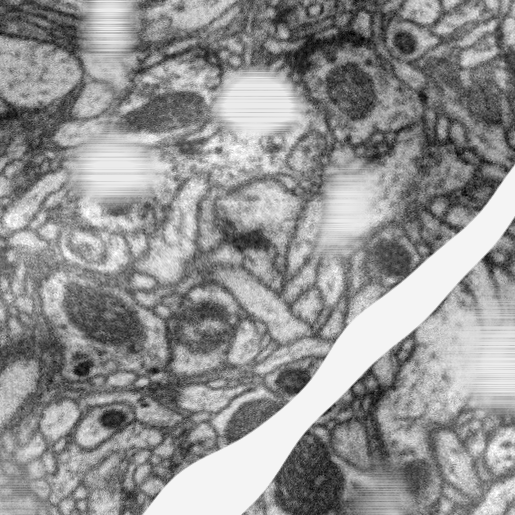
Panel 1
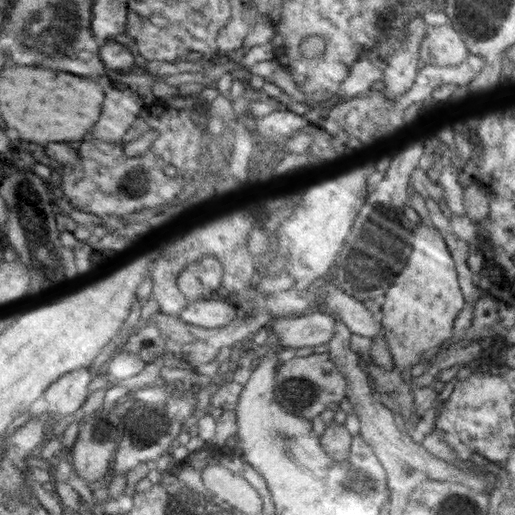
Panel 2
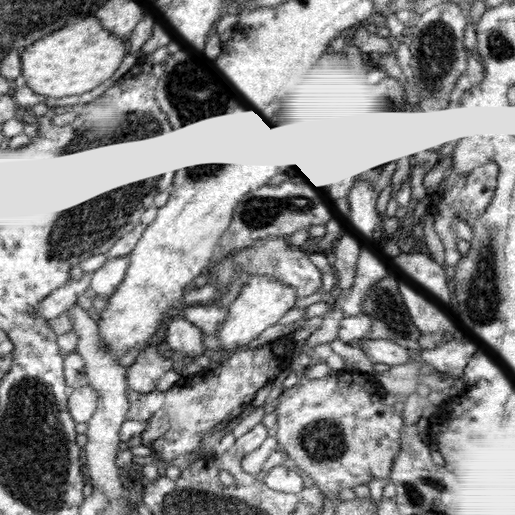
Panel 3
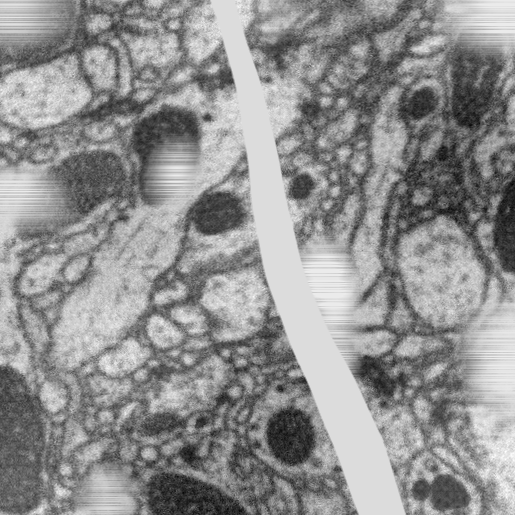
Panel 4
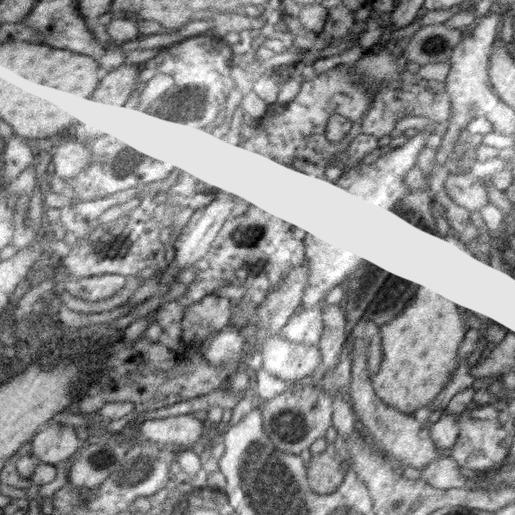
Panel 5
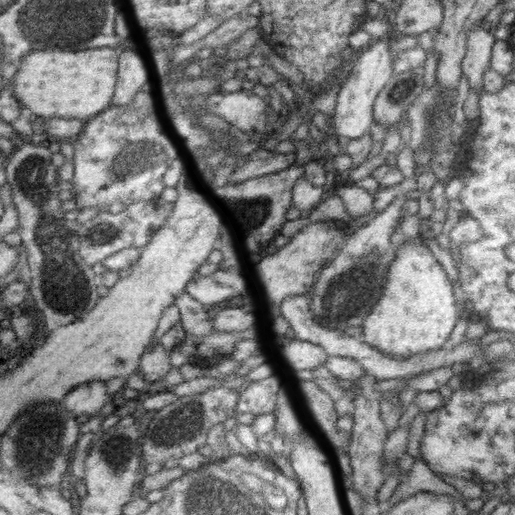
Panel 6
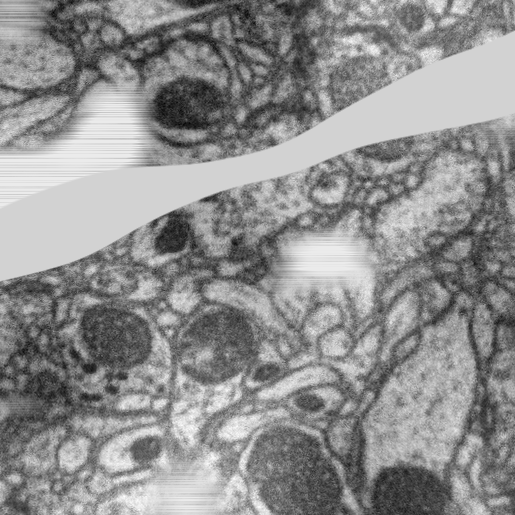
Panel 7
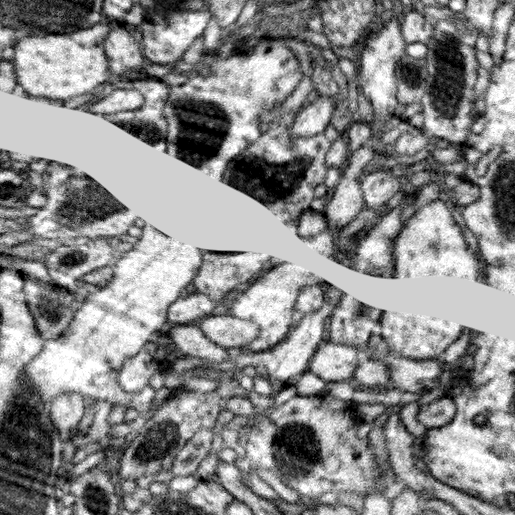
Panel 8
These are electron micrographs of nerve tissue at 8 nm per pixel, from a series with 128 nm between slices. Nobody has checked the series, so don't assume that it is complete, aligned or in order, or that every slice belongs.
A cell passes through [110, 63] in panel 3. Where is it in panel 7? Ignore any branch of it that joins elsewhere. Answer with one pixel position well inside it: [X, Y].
[25, 61]

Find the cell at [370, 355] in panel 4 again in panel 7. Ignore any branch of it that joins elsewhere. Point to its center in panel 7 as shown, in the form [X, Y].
[248, 299]

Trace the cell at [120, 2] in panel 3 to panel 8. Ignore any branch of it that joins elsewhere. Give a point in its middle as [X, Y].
[125, 52]

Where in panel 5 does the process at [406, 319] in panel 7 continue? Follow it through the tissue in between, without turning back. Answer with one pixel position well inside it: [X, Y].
[407, 437]

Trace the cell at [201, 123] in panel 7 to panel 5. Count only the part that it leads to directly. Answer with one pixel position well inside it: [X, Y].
[202, 64]

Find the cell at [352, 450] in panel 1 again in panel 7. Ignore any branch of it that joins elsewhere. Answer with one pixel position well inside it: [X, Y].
[342, 436]

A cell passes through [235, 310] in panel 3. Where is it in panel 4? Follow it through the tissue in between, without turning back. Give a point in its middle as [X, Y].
[236, 299]

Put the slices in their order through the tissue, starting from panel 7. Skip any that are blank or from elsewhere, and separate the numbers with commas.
7, 1, 5, 2, 6, 8, 4, 3

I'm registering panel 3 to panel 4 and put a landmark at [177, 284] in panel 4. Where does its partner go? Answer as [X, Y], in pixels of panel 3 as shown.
[214, 283]

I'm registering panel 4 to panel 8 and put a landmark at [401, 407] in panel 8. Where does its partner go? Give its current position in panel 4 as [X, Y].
[426, 382]

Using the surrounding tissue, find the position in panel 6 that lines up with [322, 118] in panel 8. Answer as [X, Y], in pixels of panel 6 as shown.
[295, 158]

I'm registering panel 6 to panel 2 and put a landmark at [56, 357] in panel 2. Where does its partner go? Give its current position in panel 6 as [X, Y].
[77, 370]

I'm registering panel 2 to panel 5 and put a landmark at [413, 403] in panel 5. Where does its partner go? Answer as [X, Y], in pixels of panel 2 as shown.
[416, 374]

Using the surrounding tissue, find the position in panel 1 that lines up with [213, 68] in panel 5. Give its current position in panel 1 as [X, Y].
[195, 83]

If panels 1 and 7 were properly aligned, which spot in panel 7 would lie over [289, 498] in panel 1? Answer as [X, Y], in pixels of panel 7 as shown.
[281, 497]

